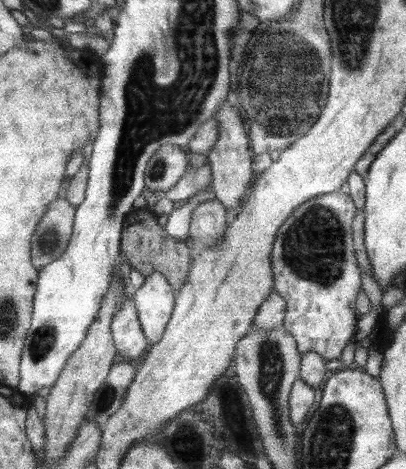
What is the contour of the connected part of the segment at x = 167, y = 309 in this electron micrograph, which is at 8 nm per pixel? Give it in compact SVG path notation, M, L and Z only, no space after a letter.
M157 271L144 279L132 296L150 346L159 343L167 332L176 306L173 285Z

